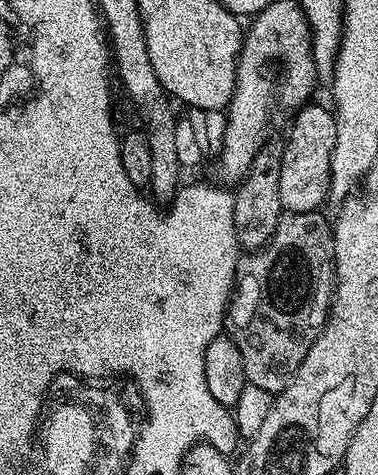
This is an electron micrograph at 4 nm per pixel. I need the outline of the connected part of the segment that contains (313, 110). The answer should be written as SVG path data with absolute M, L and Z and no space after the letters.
M306 104L296 110L285 149L280 150L279 199L282 210L287 213L312 213L320 210L324 201L330 200L331 159L337 138L337 119L328 104L313 104Z

